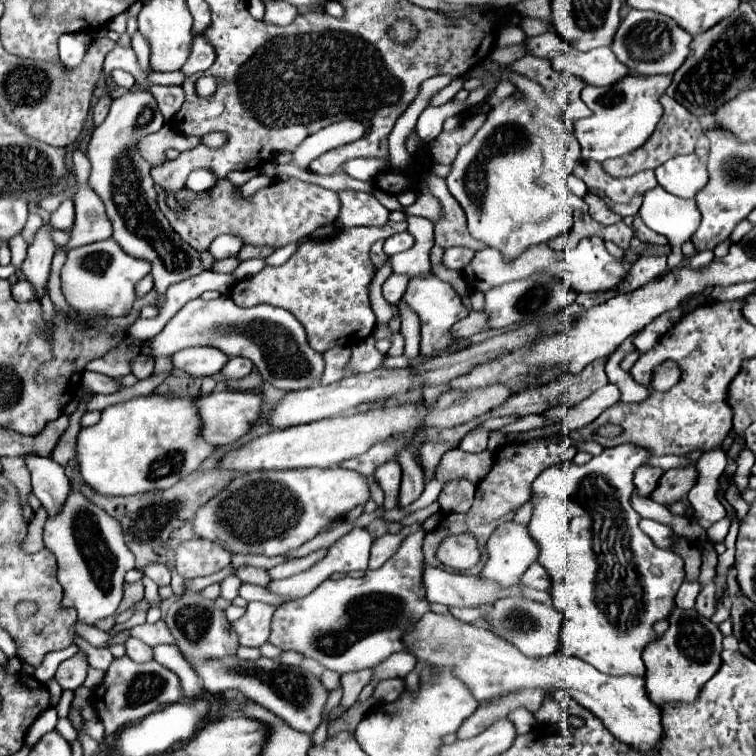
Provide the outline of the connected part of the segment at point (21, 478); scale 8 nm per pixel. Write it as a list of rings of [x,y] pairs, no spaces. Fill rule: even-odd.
[[[20,455],[20,457],[2,457],[2,467],[4,467],[4,477],[14,483],[14,487],[18,489],[18,497],[20,497],[20,503],[22,503],[22,517],[26,521],[32,519],[34,511],[30,509],[30,503],[28,503],[28,493],[32,491],[30,489],[30,471],[26,469],[26,455]]]

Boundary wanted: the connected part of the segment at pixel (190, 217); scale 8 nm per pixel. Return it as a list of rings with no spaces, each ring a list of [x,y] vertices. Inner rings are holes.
[[[218,179],[218,183],[212,189],[200,193],[194,193],[184,187],[176,193],[178,201],[186,203],[184,215],[174,213],[168,207],[162,207],[166,195],[168,195],[166,191],[158,195],[160,211],[170,221],[172,229],[180,235],[180,239],[186,241],[190,247],[194,247],[196,251],[208,249],[210,243],[222,233],[232,233],[250,245],[282,247],[292,241],[300,241],[302,237],[308,237],[318,227],[332,225],[340,211],[340,201],[336,191],[304,183],[298,179],[274,181],[272,185],[256,191],[252,197],[242,197],[240,187],[232,185],[228,179]]]

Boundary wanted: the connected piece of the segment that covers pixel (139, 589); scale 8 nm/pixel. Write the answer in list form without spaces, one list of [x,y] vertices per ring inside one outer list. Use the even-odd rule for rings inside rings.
[[[136,581],[136,583],[124,583],[124,599],[122,599],[122,603],[120,603],[120,607],[118,607],[118,615],[122,613],[122,611],[126,611],[128,607],[132,607],[132,603],[136,603],[136,601],[140,601],[144,597],[144,585],[142,585],[142,581]]]

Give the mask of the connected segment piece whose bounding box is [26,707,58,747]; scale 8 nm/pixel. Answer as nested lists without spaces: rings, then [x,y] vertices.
[[[48,707],[34,723],[32,723],[32,727],[30,727],[30,731],[28,731],[28,735],[26,735],[26,743],[32,747],[42,735],[46,735],[48,731],[54,731],[54,727],[56,727],[56,709],[54,707]]]

